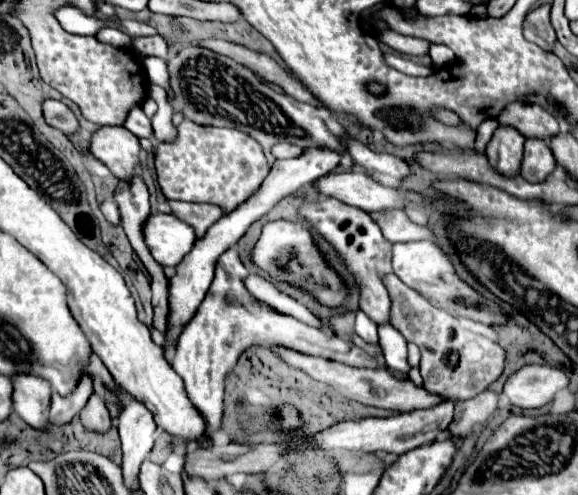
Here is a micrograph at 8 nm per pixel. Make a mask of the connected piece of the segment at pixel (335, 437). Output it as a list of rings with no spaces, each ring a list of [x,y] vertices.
[[[442,402],[438,406],[426,408],[426,410],[412,410],[406,414],[398,414],[392,418],[362,418],[362,420],[346,420],[346,422],[338,422],[332,428],[314,434],[314,442],[326,450],[354,450],[354,452],[392,452],[392,454],[404,454],[408,450],[414,450],[418,446],[422,446],[424,442],[432,442],[438,438],[438,434],[448,428],[448,424],[452,422],[454,416],[454,402]]]

